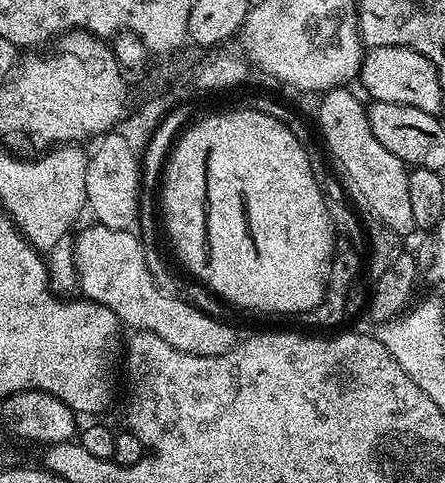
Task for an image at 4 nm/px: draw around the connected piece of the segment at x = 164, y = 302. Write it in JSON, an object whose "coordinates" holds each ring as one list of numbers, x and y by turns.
{"coordinates":[[96,222,90,224,90,228,85,228,78,234,77,244,72,245,79,292,84,299,107,306,126,329,159,334,159,338,163,338,163,342,171,342,171,346,175,346,175,350,183,350,187,354,222,356,237,347,239,335,237,336,236,330,231,325,225,324,229,322,216,316,209,316,203,309,195,307,184,298,178,298,176,295,174,295,175,297,168,296,157,285,156,278,149,273,149,260,145,257,145,248,133,237,132,231,108,229,107,226]]}

